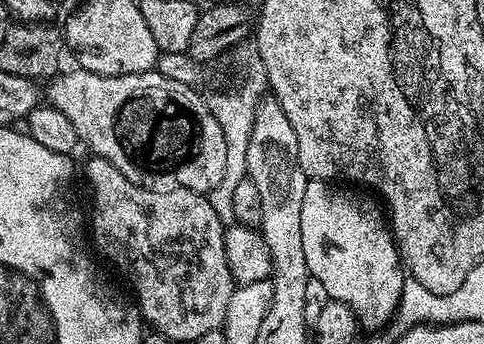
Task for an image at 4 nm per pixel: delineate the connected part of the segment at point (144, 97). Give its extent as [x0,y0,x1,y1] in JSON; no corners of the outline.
[47,69,227,193]

